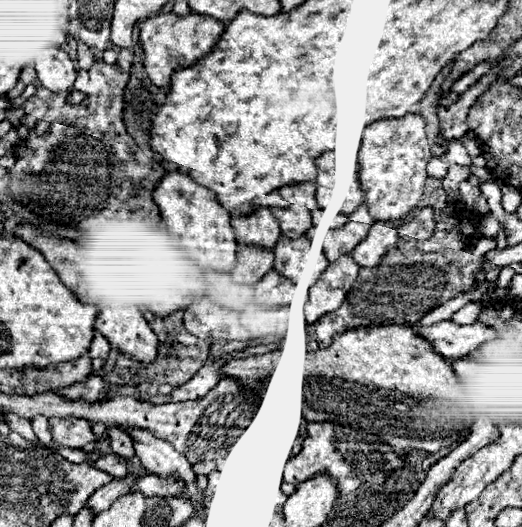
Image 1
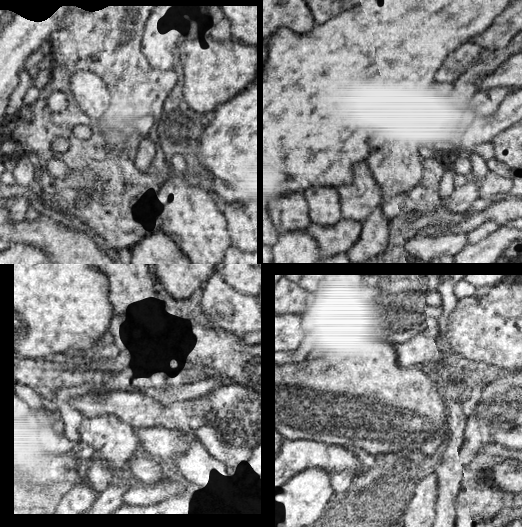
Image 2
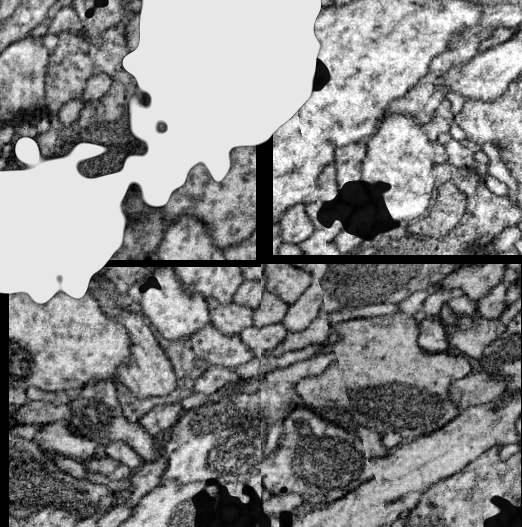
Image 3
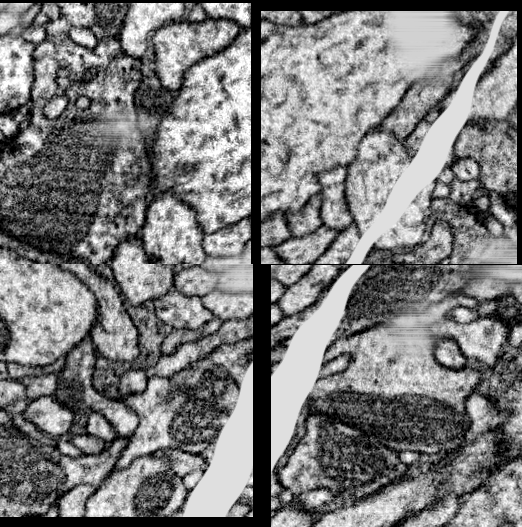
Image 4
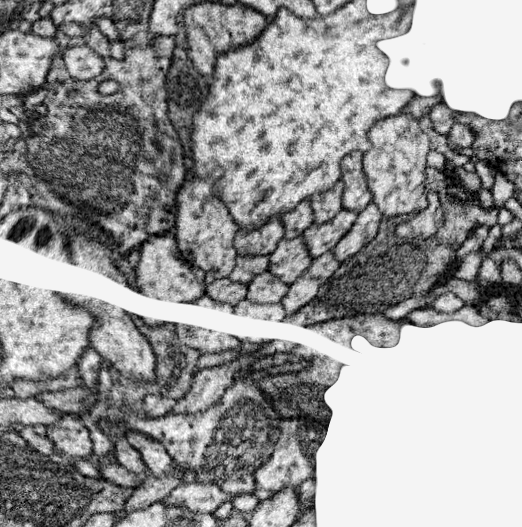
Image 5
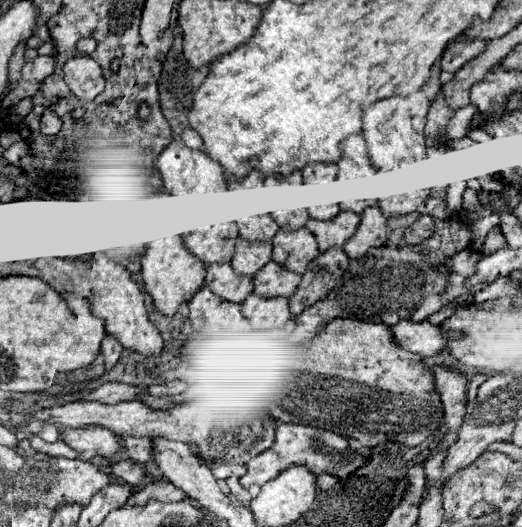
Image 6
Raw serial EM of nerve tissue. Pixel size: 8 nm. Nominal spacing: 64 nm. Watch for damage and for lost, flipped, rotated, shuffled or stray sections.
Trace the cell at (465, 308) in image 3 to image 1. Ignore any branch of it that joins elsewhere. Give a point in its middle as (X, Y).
(469, 314)

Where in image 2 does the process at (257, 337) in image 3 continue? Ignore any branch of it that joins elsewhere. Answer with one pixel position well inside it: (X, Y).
(280, 333)

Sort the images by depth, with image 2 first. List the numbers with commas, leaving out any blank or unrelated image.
2, 6, 1, 5, 4, 3

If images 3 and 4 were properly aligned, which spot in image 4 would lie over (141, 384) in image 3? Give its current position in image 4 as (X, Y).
(111, 356)

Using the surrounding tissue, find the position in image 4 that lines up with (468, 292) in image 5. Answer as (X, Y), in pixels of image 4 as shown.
(477, 304)

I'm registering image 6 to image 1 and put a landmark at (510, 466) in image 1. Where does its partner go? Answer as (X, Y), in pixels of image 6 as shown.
(484, 460)

